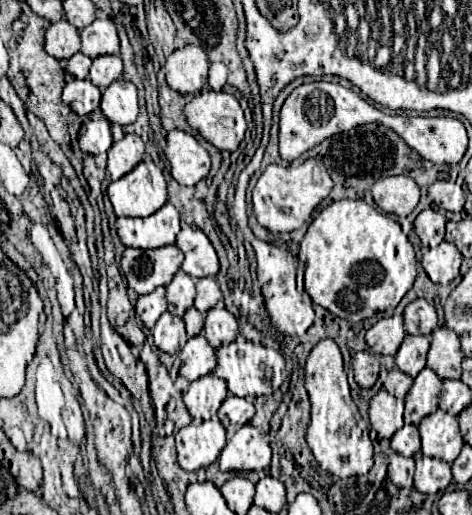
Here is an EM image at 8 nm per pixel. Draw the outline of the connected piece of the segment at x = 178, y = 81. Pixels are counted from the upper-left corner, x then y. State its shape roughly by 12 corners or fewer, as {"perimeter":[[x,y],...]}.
{"perimeter":[[198,45],[176,49],[164,65],[168,85],[198,93],[210,61]]}

